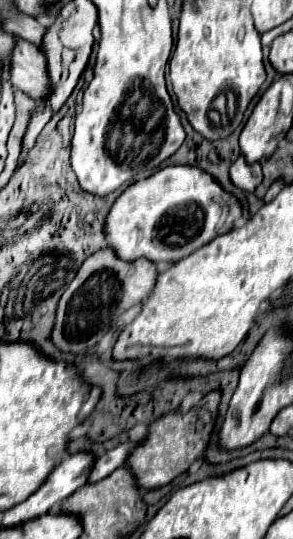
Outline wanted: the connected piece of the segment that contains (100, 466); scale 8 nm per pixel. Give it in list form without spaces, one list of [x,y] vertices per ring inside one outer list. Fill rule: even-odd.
[[[125,442],[113,450],[109,450],[107,454],[103,454],[101,458],[97,458],[97,462],[93,464],[93,470],[89,472],[89,478],[87,478],[87,484],[93,484],[93,482],[99,482],[103,478],[107,478],[115,468],[123,466],[125,464],[125,458],[127,454],[137,446],[137,442]]]

